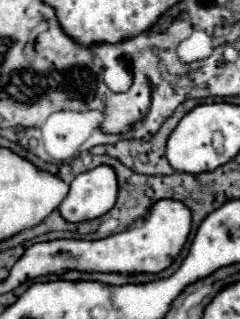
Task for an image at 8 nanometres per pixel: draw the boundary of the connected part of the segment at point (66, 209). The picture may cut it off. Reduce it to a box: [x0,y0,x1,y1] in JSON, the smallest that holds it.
[60,164,118,222]

